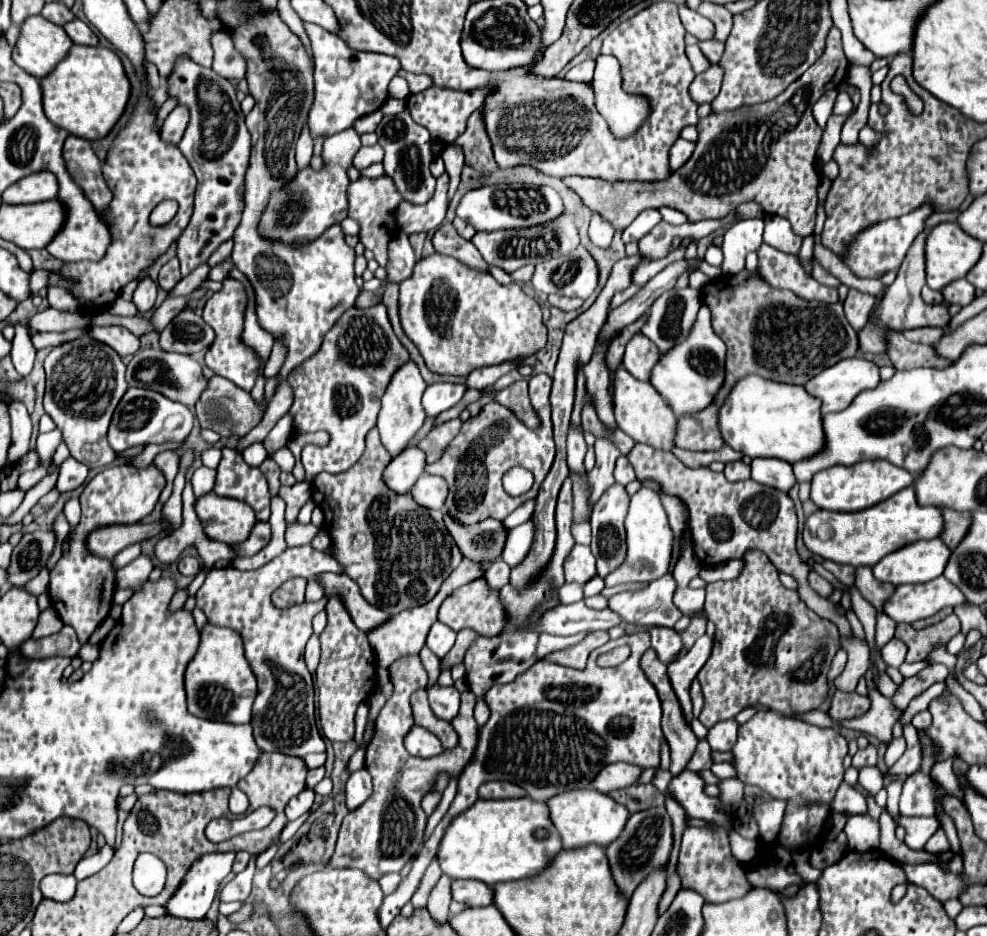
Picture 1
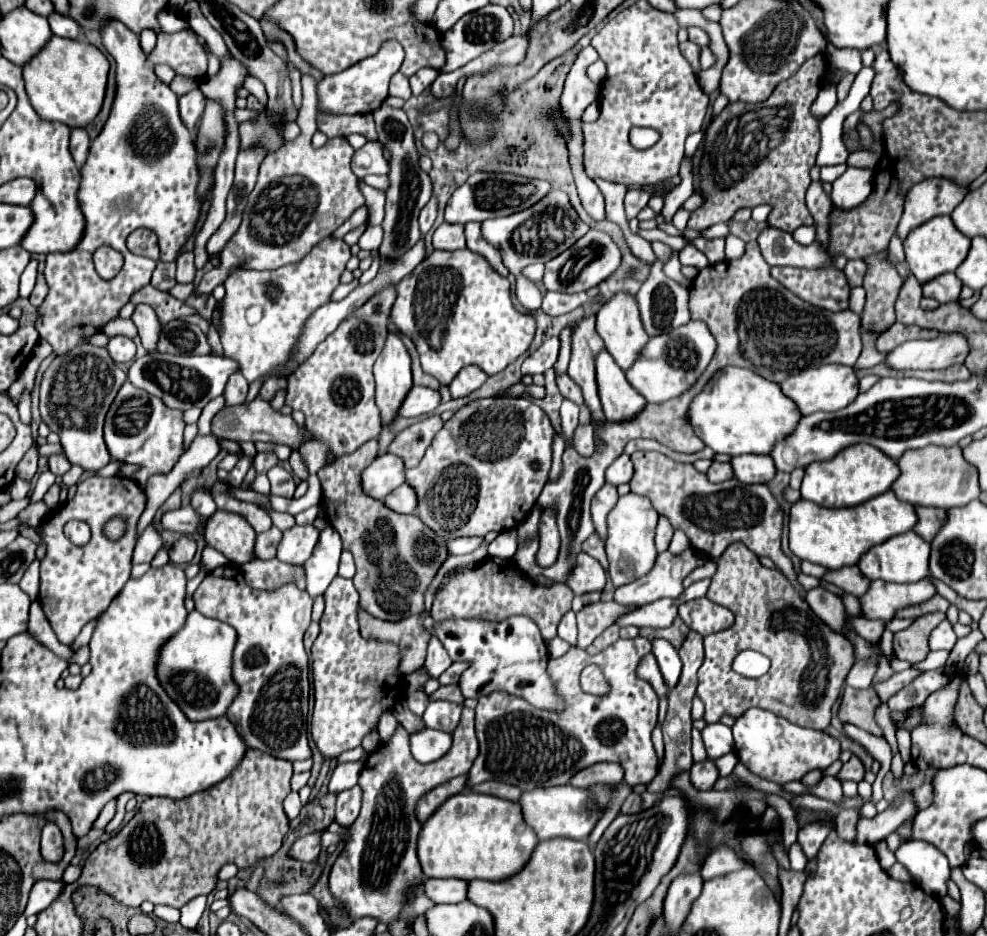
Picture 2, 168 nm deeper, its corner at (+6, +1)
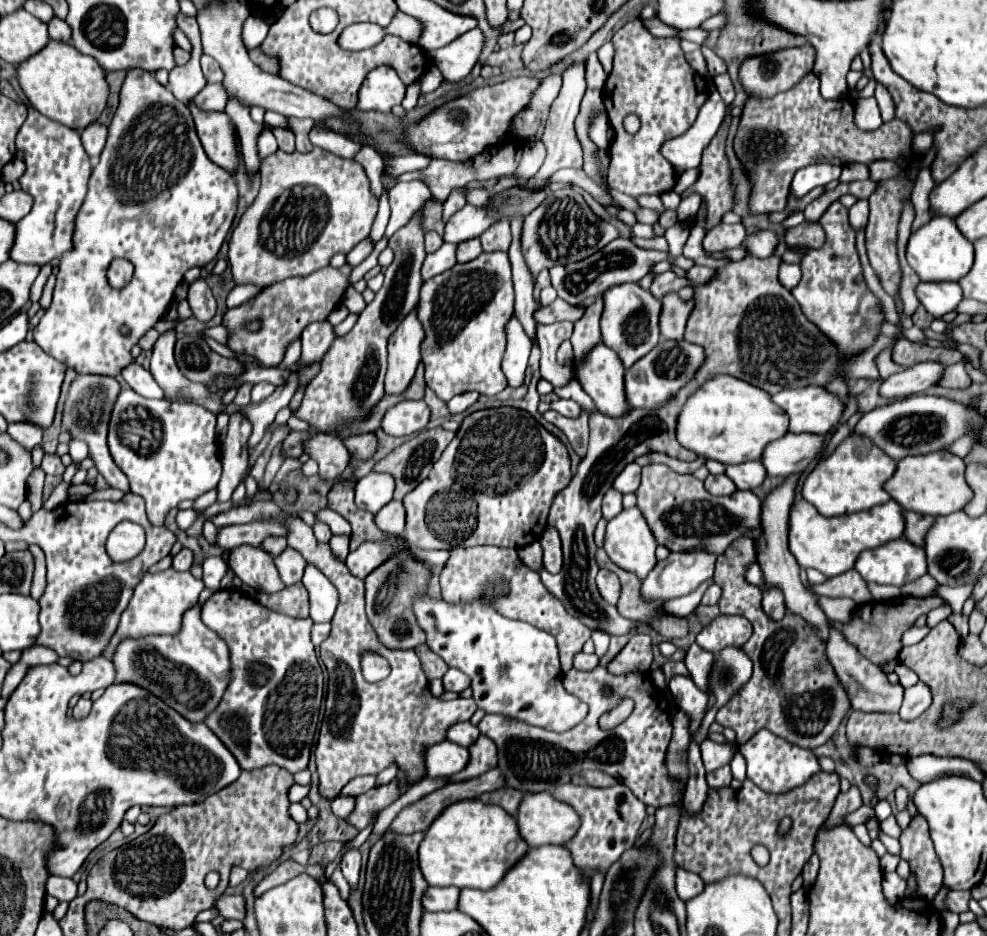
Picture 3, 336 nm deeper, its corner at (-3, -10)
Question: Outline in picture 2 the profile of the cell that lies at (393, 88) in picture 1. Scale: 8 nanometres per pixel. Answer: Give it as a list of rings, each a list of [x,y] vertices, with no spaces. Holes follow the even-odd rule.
[[[397,72],[393,78],[391,78],[391,86],[389,86],[389,94],[391,96],[401,96],[403,100],[407,100],[411,96],[411,88],[409,88],[409,80]]]

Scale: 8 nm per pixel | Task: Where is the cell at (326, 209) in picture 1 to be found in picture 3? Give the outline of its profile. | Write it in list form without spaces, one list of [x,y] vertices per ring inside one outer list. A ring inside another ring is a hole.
[[[314,147],[310,153],[292,153],[290,159],[288,153],[280,153],[278,149],[262,161],[260,175],[260,193],[242,215],[230,239],[228,263],[236,285],[252,283],[264,289],[288,277],[310,275],[326,267],[334,253],[348,253],[356,243],[368,237],[378,213],[378,201],[370,193],[370,179],[358,161],[338,157],[322,147]]]

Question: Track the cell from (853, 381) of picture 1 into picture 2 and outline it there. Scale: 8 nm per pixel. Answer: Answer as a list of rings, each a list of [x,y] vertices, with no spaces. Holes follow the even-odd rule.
[[[827,364],[823,368],[811,368],[811,370],[803,370],[795,376],[789,376],[779,386],[781,386],[781,392],[797,404],[799,412],[803,416],[807,416],[807,414],[813,414],[819,410],[821,412],[837,412],[837,410],[849,406],[859,394],[857,382],[859,380],[857,380],[853,368],[843,368],[839,364]]]

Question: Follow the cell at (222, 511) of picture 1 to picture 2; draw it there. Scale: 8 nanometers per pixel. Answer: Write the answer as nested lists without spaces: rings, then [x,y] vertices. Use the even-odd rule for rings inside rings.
[[[217,510],[207,526],[205,526],[205,540],[209,546],[219,550],[229,558],[229,562],[243,566],[255,560],[255,530],[243,522],[243,516],[235,516],[231,512]]]

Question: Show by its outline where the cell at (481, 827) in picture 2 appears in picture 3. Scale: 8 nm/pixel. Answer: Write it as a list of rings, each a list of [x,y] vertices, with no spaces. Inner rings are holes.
[[[468,799],[452,803],[448,809],[442,811],[442,815],[430,825],[430,829],[424,835],[424,841],[418,849],[420,869],[424,879],[430,885],[436,887],[472,887],[472,889],[492,889],[496,887],[504,875],[528,853],[528,843],[518,835],[518,823],[512,815],[508,815],[502,807],[492,807],[482,803],[480,799]]]

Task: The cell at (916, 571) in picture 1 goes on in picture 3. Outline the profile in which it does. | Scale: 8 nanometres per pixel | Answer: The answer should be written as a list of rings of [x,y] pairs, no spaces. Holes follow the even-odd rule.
[[[904,537],[882,547],[864,551],[854,569],[868,581],[880,585],[902,587],[928,573],[928,563],[922,547],[908,543]]]

